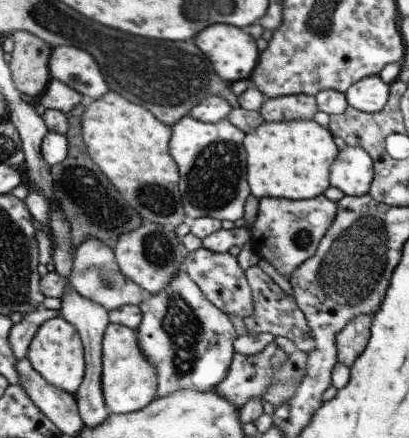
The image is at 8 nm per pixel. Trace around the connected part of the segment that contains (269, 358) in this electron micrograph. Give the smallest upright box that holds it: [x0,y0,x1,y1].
[214,341,288,411]

